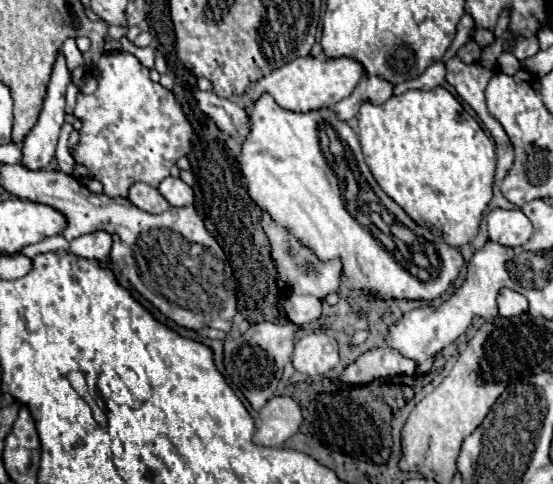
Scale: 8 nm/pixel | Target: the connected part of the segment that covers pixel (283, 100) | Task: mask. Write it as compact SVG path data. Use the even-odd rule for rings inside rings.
M298 57L290 61L288 65L282 65L280 69L274 69L268 77L262 77L258 83L254 83L248 91L242 93L242 103L246 109L252 109L252 105L260 99L262 93L268 93L276 99L276 103L282 109L306 113L306 111L318 111L324 107L334 107L338 101L346 99L358 81L364 77L364 67L354 59L316 59L316 57Z

